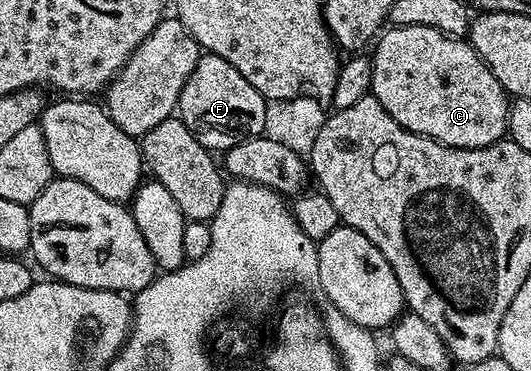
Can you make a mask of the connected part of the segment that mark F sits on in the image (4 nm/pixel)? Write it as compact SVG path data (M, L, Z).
M205 52L195 64L195 72L187 76L187 84L183 84L183 92L177 101L177 110L181 121L187 124L187 128L191 128L199 144L206 146L210 152L224 152L243 140L264 135L266 101L264 96L253 88L231 64L227 64L227 60L223 60L223 56Z

